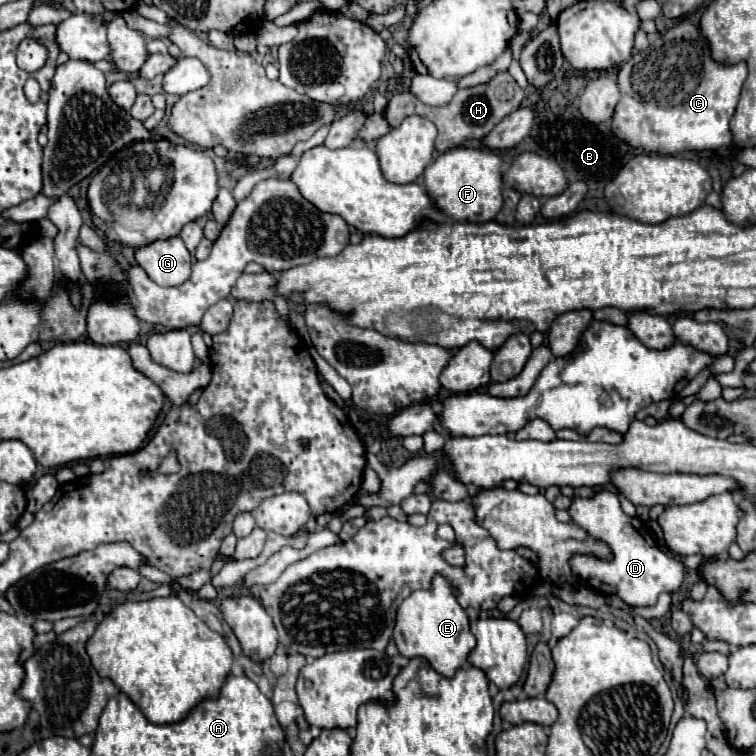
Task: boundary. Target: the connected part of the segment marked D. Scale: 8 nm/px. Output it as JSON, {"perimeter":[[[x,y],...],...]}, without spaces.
{"perimeter":[[[597,489],[591,497],[575,497],[569,507],[571,523],[585,529],[597,541],[609,545],[613,557],[599,559],[595,555],[573,555],[571,571],[597,593],[615,593],[629,605],[649,607],[657,603],[657,597],[665,591],[677,591],[685,579],[685,565],[679,559],[661,551],[651,537],[649,529],[639,517],[623,513],[617,493]]]}

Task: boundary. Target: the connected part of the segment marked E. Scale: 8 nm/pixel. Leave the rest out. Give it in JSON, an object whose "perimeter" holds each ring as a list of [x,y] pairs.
{"perimeter":[[[443,575],[433,577],[431,589],[417,589],[399,605],[393,639],[403,657],[423,657],[445,677],[453,677],[475,647],[475,637],[469,631],[469,617],[457,603],[453,585]]]}

